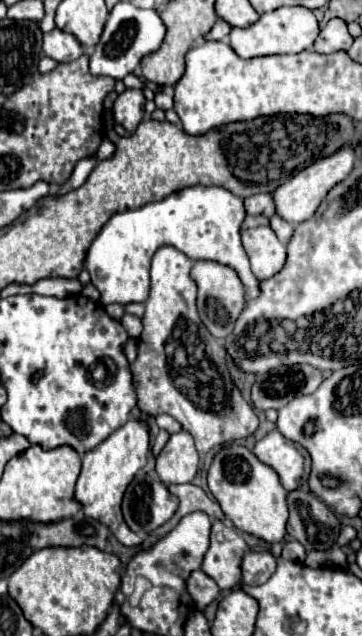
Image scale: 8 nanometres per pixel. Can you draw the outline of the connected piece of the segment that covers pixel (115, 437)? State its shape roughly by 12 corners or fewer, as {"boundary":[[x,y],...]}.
{"boundary":[[128,421],[82,457],[76,501],[122,545],[142,539],[120,503],[146,465],[148,427]]}

